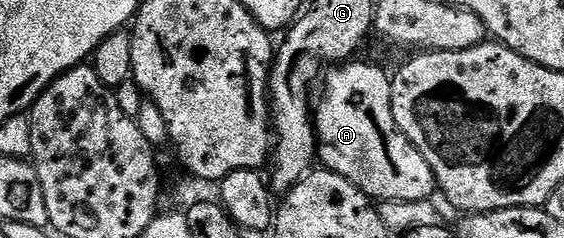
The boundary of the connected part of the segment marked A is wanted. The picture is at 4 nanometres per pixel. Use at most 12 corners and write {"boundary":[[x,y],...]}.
{"boundary":[[328,68],[322,168],[379,203],[431,201],[435,176],[393,119],[389,73]]}

